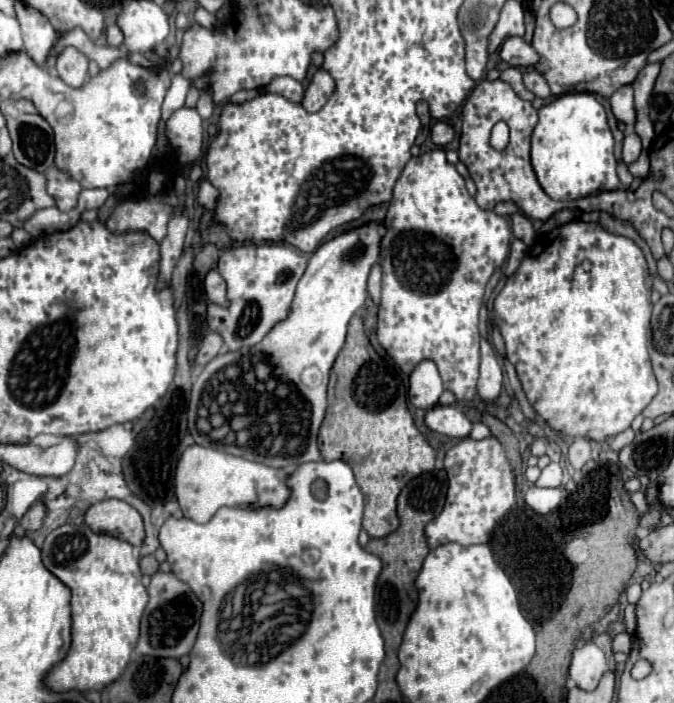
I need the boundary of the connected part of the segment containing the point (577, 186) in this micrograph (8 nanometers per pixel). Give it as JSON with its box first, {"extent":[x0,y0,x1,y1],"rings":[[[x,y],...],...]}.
{"extent":[531,93,621,201],"rings":[[[567,93],[539,109],[539,123],[531,137],[531,163],[539,185],[553,199],[573,201],[597,191],[615,191],[621,187],[615,173],[617,161],[613,155],[613,135],[607,125],[607,115],[603,105],[591,93]]]}

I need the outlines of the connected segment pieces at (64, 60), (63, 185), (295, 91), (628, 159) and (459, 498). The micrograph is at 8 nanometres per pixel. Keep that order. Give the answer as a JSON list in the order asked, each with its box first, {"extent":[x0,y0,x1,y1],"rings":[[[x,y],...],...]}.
[{"extent":[57,47,89,87],"rings":[[[65,47],[59,57],[57,57],[57,75],[71,87],[81,87],[87,79],[87,65],[89,59],[85,59],[85,55],[81,55],[81,51],[77,51],[75,47]]]},{"extent":[45,167,81,211],"rings":[[[53,167],[45,177],[47,177],[47,191],[55,199],[59,211],[71,211],[77,205],[81,185],[73,181],[65,171],[59,171],[57,167]]]},{"extent":[265,77,305,103],"rings":[[[277,77],[277,79],[273,79],[273,81],[265,87],[265,91],[277,93],[277,95],[281,95],[281,97],[293,101],[293,103],[301,103],[303,93],[305,93],[303,85],[301,85],[299,81],[295,81],[293,77]]]},{"extent":[623,133,641,165],"rings":[[[627,133],[625,143],[623,143],[623,161],[629,165],[633,163],[641,153],[641,139],[637,133]]]},{"extent":[425,437,515,549],"rings":[[[465,437],[447,449],[443,465],[449,487],[443,511],[425,527],[429,549],[451,541],[461,545],[487,543],[495,523],[515,505],[515,477],[501,443],[495,437],[481,441]]]}]

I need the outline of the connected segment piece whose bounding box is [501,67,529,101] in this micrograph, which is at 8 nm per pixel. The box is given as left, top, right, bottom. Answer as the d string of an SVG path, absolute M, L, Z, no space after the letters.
M515 67L505 69L505 71L501 73L501 79L503 79L503 81L507 81L519 97L523 97L525 101L529 99L529 89L523 85L523 81L521 81L521 71L519 71L519 69L515 69Z

